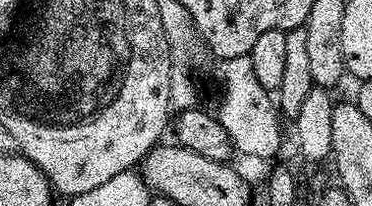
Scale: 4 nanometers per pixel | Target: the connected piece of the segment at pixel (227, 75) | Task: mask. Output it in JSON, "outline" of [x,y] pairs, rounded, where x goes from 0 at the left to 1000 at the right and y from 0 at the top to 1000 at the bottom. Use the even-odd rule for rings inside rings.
{"outline":[[[640,272],[591,306],[599,388],[599,485],[578,558],[616,650],[624,714],[675,767],[718,777],[747,748],[755,718],[755,563],[731,461],[683,369],[675,272]]]}

